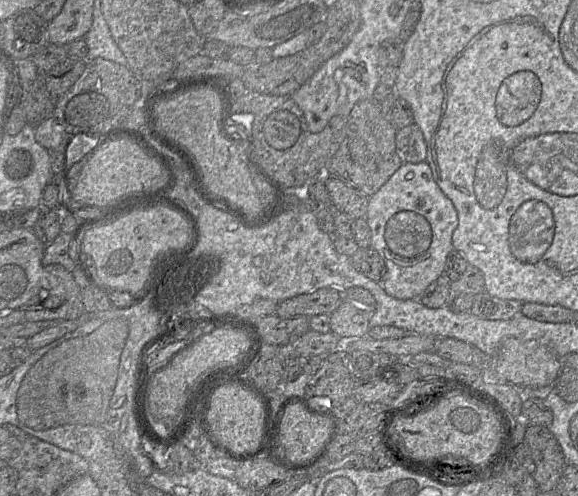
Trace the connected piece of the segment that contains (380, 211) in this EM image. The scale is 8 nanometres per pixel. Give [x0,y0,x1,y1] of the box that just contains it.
[365,161,458,299]

